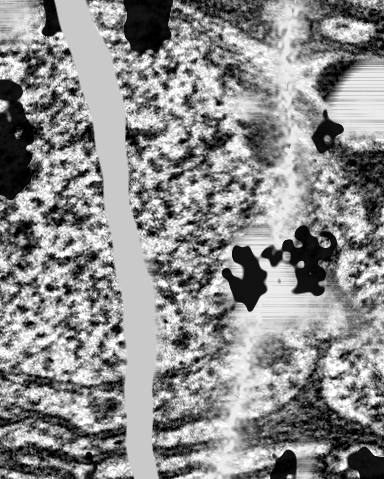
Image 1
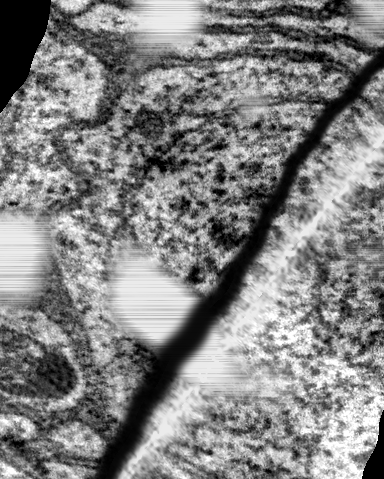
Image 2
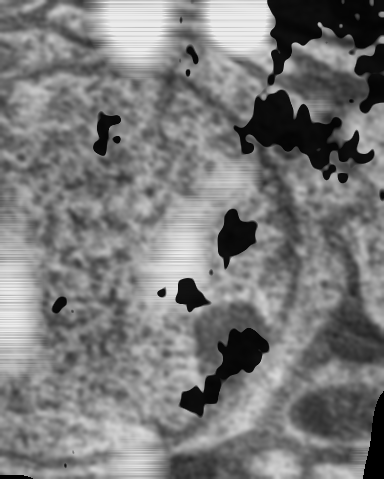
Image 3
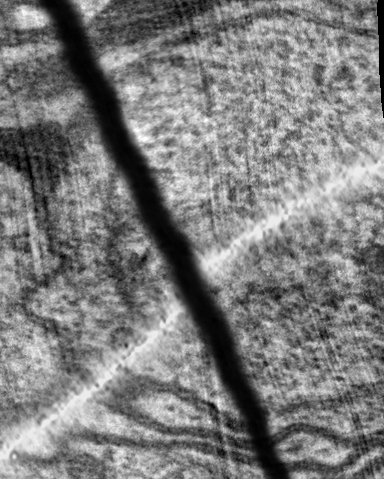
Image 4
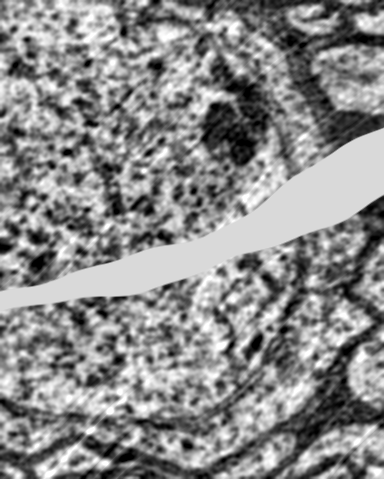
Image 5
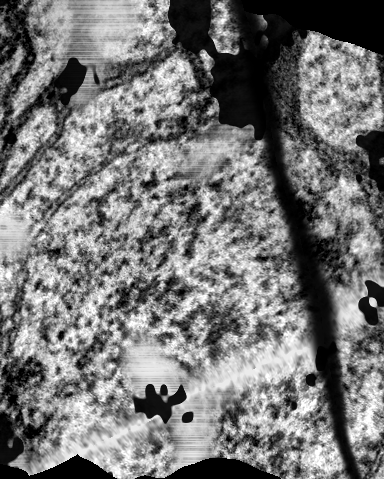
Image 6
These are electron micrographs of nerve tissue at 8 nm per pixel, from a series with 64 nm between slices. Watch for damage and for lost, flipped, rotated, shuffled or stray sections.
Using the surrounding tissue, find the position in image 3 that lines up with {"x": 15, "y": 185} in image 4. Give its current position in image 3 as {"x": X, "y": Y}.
{"x": 380, "y": 311}

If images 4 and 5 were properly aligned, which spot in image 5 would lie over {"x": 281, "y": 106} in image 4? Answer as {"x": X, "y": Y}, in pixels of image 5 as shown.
{"x": 74, "y": 85}

